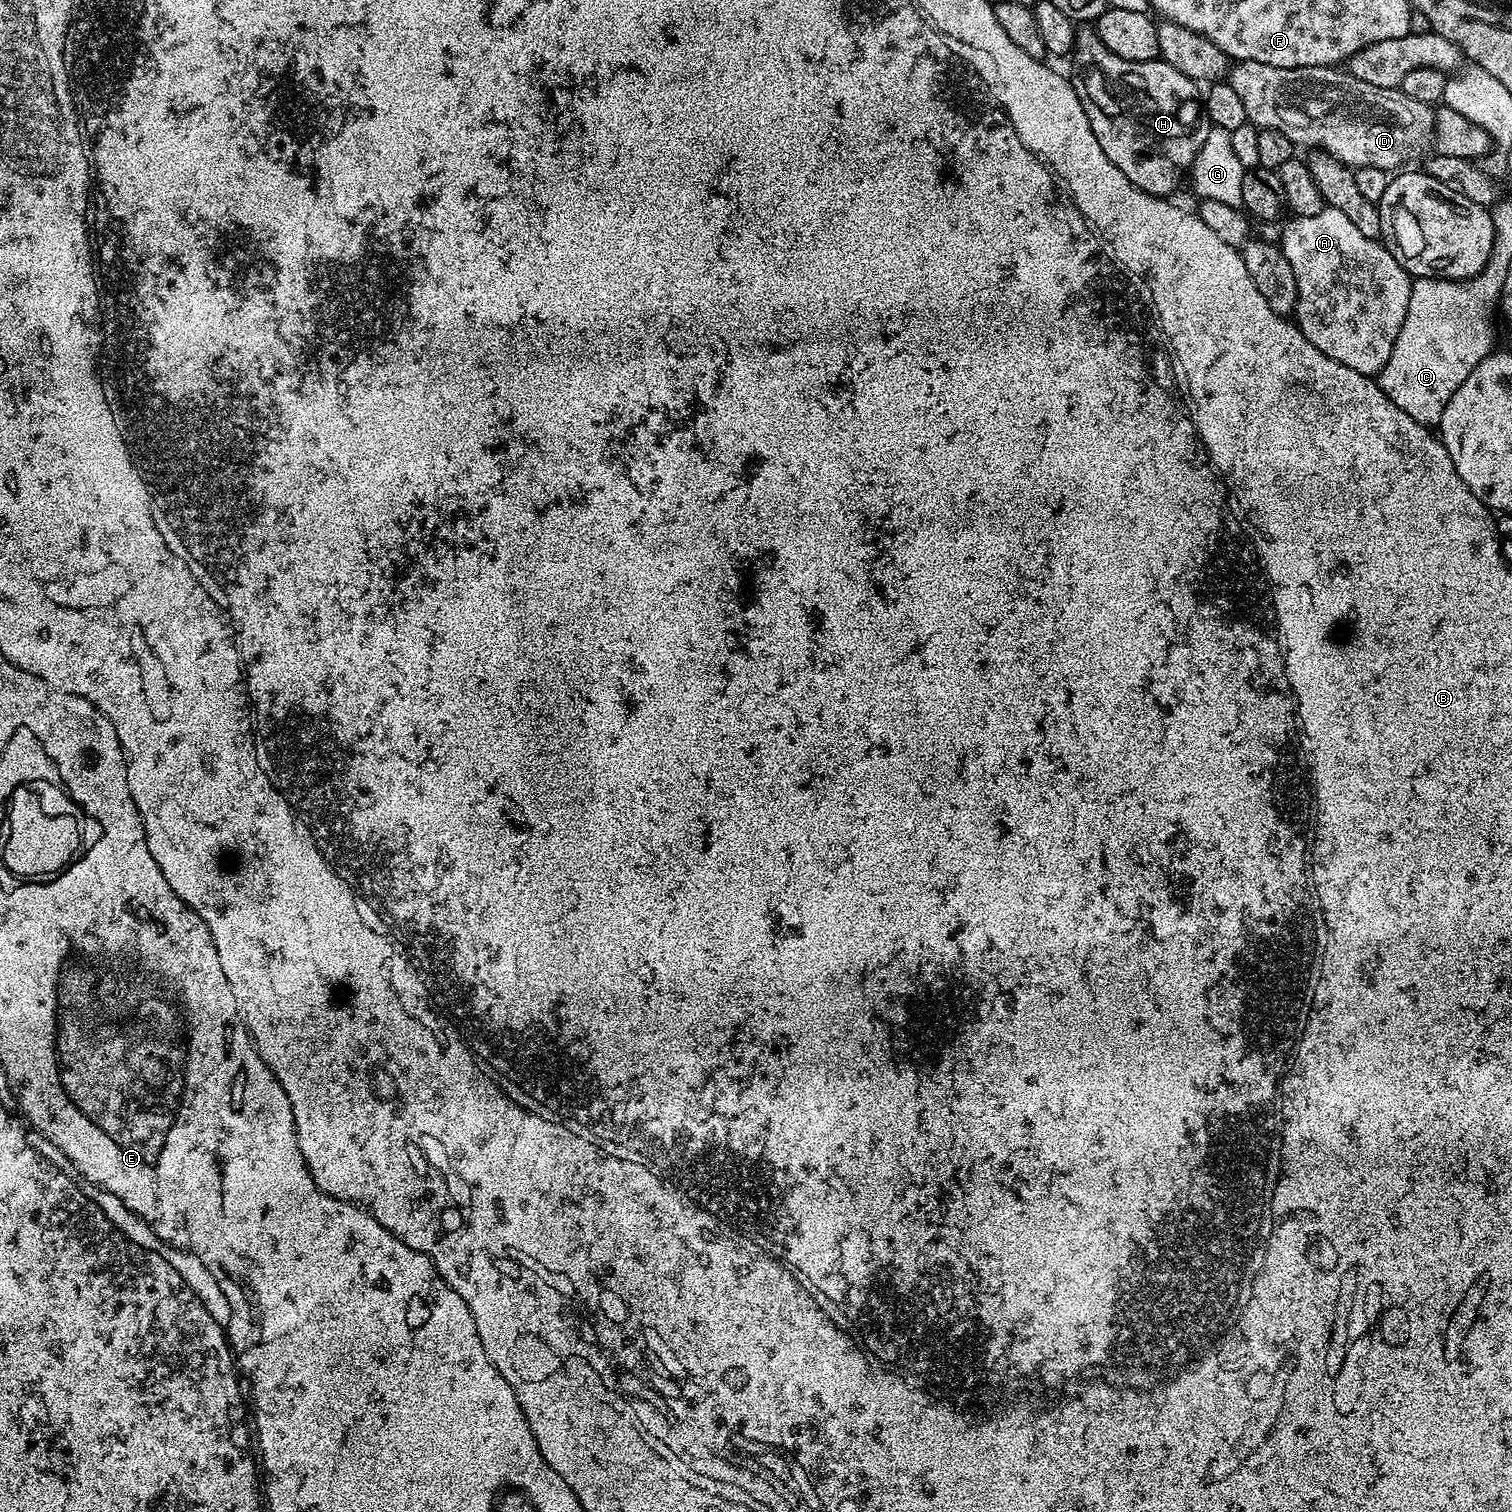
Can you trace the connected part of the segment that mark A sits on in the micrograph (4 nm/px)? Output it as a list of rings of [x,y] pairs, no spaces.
[[[1325,206],[1322,214],[1292,216],[1289,221],[1284,233],[1278,237],[1278,243],[1294,269],[1294,282],[1298,282],[1295,324],[1318,350],[1322,350],[1322,354],[1342,362],[1342,366],[1350,366],[1350,370],[1358,370],[1358,374],[1375,377],[1386,362],[1390,362],[1390,354],[1394,354],[1394,342],[1398,342],[1410,306],[1413,277],[1398,266],[1391,248],[1380,240],[1366,238],[1342,210]]]

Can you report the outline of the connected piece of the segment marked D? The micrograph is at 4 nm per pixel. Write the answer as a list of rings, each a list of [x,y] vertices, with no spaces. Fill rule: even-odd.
[[[1242,60],[1231,65],[1230,71],[1226,77],[1227,83],[1234,86],[1234,91],[1240,95],[1243,104],[1246,105],[1246,114],[1248,115],[1248,123],[1256,125],[1257,128],[1269,128],[1270,130],[1278,130],[1282,134],[1286,134],[1286,138],[1290,138],[1290,142],[1294,146],[1305,144],[1308,150],[1323,150],[1329,152],[1334,158],[1338,158],[1349,168],[1355,170],[1362,166],[1378,166],[1378,170],[1386,170],[1389,174],[1395,173],[1397,170],[1403,169],[1411,160],[1419,161],[1425,155],[1424,151],[1428,147],[1433,147],[1434,137],[1436,134],[1436,112],[1433,105],[1426,102],[1417,102],[1414,98],[1406,98],[1406,94],[1399,88],[1383,88],[1382,86],[1370,86],[1370,82],[1362,82],[1358,78],[1354,78],[1346,70],[1341,70],[1336,66],[1323,68],[1322,66],[1306,66],[1305,68],[1279,68],[1278,66],[1266,66],[1266,62],[1254,62],[1253,60]]]

